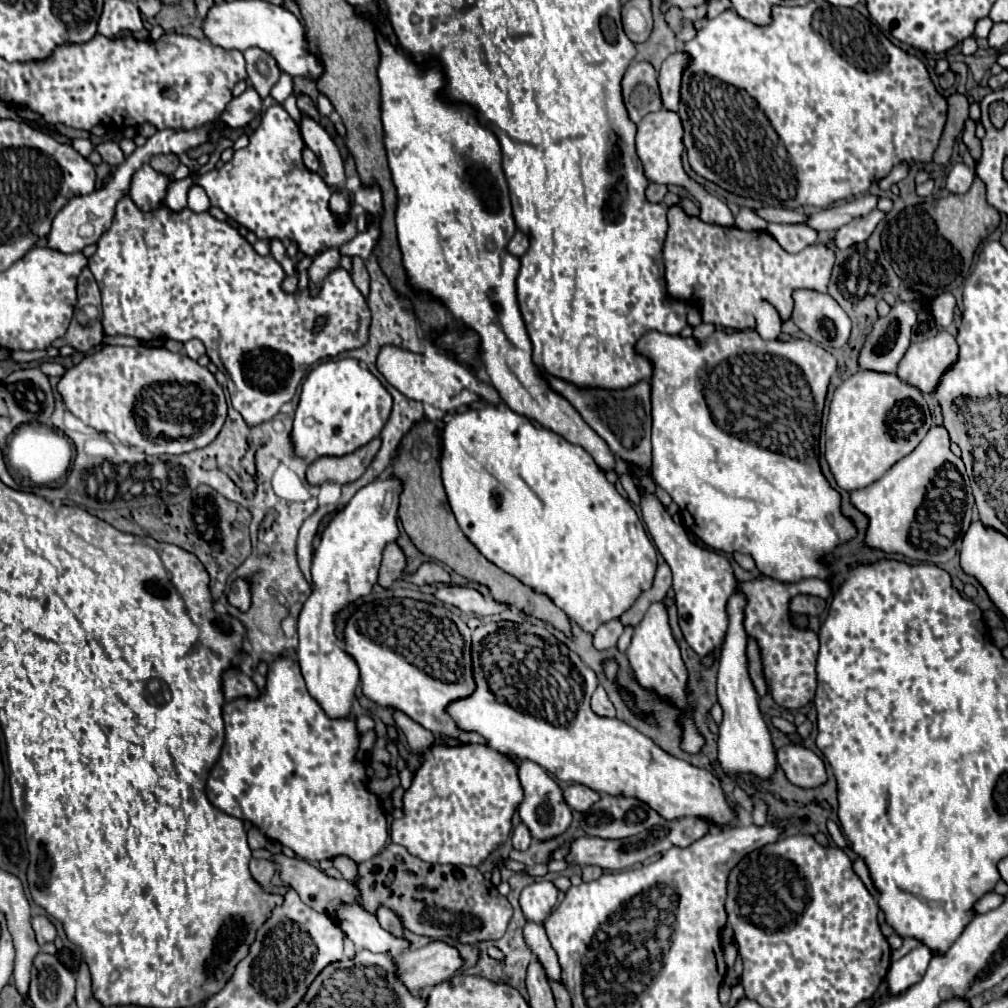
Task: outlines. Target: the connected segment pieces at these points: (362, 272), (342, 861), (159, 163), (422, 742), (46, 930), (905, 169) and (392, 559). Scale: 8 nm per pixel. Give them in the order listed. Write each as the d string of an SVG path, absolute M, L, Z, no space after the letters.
M353 258L353 274L351 276L353 276L355 286L361 290L361 294L367 296L369 294L369 274L367 274L361 258Z
M337 856L337 858L333 858L333 866L341 872L343 878L347 878L347 882L351 882L353 886L359 886L359 868L351 858Z
M161 154L161 156L155 156L155 158L151 158L151 168L155 168L157 172L161 172L161 174L165 174L165 176L173 176L173 172L177 170L177 166L179 166L179 158L175 156L175 154Z
M393 710L393 720L401 728L401 732L405 734L411 750L423 752L433 746L435 734L431 734L429 730L423 730L423 726L419 726L417 722L411 722L411 718L407 718L407 714L403 714L401 710Z
M35 916L31 920L33 924L33 930L35 930L35 936L37 936L37 942L43 946L45 942L53 942L55 940L55 926L51 924L51 920L47 916Z
M902 162L895 166L890 173L879 181L880 189L886 191L890 189L890 186L905 179L910 172L910 167L906 162Z
M389 542L383 552L383 562L379 568L377 584L383 588L391 588L391 584L401 578L403 570L405 570L405 554L395 542Z

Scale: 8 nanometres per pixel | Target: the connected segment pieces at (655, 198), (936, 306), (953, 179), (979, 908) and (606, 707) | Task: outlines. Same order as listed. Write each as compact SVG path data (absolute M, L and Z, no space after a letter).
M651 182L649 188L647 188L647 200L649 200L649 202L663 204L665 194L667 194L667 186L665 186L665 184L655 184L655 182Z
M943 292L937 298L933 298L931 310L933 310L933 316L935 316L939 328L947 328L953 322L955 306L957 306L957 302L955 302L953 294L949 294L949 292Z
M963 162L955 164L947 176L947 190L953 194L965 194L975 180L975 172L967 168Z
M989 892L989 894L985 894L983 898L979 898L979 900L973 904L973 910L975 910L977 914L981 914L981 912L987 912L987 910L997 908L1001 902L1003 902L1003 896L999 896L999 894L995 894L995 892Z
M597 686L593 698L591 698L591 710L597 714L597 716L605 716L605 718L613 718L615 716L615 708L613 704L609 702L603 686Z

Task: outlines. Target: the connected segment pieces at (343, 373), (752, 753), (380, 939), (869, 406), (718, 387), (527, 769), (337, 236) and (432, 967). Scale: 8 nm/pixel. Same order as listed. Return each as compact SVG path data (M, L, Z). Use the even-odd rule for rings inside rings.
M343 358L343 360L329 360L313 368L307 378L303 380L301 388L301 398L295 410L293 418L293 430L291 430L291 444L293 444L293 454L311 460L311 454L317 456L345 456L361 446L369 444L373 438L377 438L389 418L391 412L391 394L385 390L385 386L367 370L363 368L357 360L353 358Z
M741 594L731 596L727 604L729 612L729 632L725 636L721 658L719 658L719 676L717 676L717 700L723 708L723 722L719 726L717 758L725 774L753 774L759 780L771 780L777 768L775 750L771 744L771 734L757 706L757 692L747 676L747 634L743 630L743 602Z
M341 902L333 916L339 922L343 934L355 944L355 948L391 952L393 956L397 956L409 944L405 938L395 938L387 930L383 930L377 918L357 902Z
M859 370L857 374L847 378L833 394L833 400L829 406L829 420L825 428L825 434L827 434L825 458L841 490L851 492L857 488L865 488L873 484L875 480L879 480L897 460L913 452L929 428L931 428L931 412L919 390L901 382L897 374Z
M651 330L635 350L653 366L653 478L679 506L683 526L711 550L753 556L757 570L779 582L793 584L803 578L831 582L825 558L839 544L857 538L853 520L841 512L841 494L829 484L817 458L821 412L837 358L811 340L763 340L755 330L731 334L717 330L703 342Z
M509 756L509 758L517 764L519 780L521 780L521 786L523 786L523 792L525 792L525 798L519 804L517 812L521 814L523 824L531 830L531 836L537 838L537 840L547 840L547 838L553 838L553 836L565 832L571 824L571 808L565 802L559 784L539 764L527 762L527 760L517 760L513 756Z
M273 104L263 112L263 120L259 128L249 136L249 144L241 150L235 150L233 158L225 162L221 168L215 168L203 176L195 178L195 184L203 186L211 204L221 208L229 218L245 226L247 230L255 232L259 240L293 240L303 256L313 258L307 274L309 274L309 294L317 296L325 278L341 268L341 252L339 248L355 238L355 216L349 212L345 218L339 218L329 208L329 198L333 196L333 188L317 174L311 172L303 160L303 138L299 134L299 126L295 120L281 108L281 104Z
M433 940L433 942L429 942L423 948L407 948L405 952L401 952L395 958L395 962L399 966L399 970L397 970L399 972L399 978L411 990L411 994L423 994L425 988L433 988L439 982L449 980L465 964L465 960L461 958L459 950L453 944L447 944L443 940Z

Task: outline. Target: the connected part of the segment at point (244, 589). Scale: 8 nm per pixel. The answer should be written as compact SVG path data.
M237 578L237 580L231 584L231 590L229 590L227 600L229 600L229 604L235 606L237 610L247 612L249 606L251 606L251 582L249 582L247 578Z

